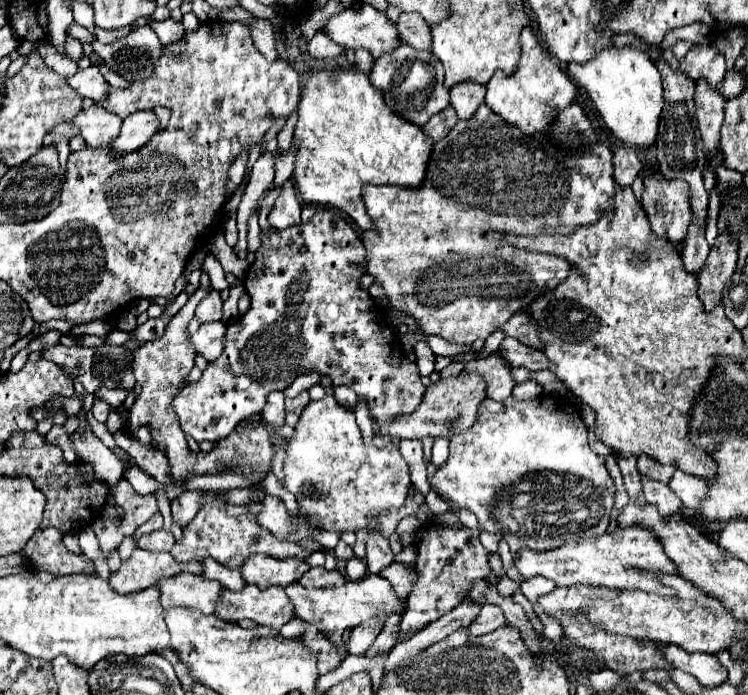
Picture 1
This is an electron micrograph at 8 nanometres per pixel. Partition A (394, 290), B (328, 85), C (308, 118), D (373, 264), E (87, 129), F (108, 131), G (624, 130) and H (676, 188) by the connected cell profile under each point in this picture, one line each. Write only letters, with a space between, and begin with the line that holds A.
A D
B C
E F
G
H

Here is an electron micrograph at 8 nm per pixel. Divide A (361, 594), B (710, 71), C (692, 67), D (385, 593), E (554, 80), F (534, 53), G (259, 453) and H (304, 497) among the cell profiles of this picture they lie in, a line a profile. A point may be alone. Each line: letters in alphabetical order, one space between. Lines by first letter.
A D
B C
E F
G
H

